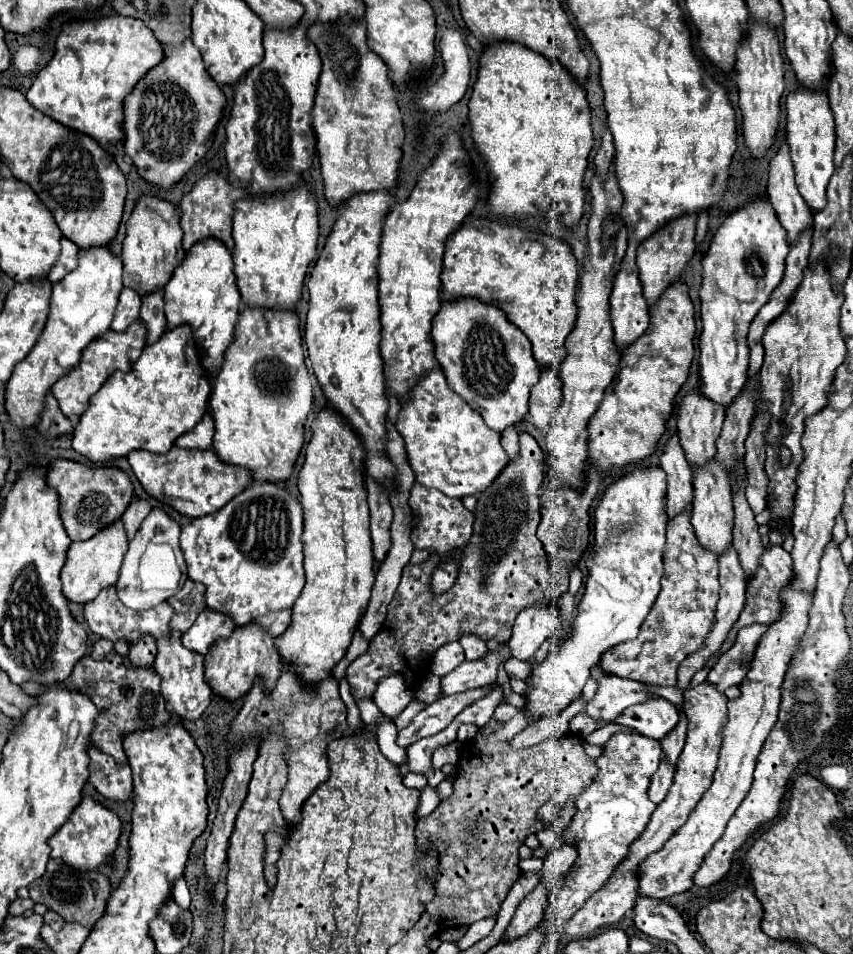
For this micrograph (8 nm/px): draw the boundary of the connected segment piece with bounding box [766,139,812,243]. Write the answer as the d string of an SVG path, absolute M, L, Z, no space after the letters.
M778 139L776 145L776 155L772 157L768 165L768 197L770 203L788 231L788 241L792 243L802 229L806 229L812 223L810 209L802 195L796 189L796 179L794 179L794 165L790 159L790 149L786 139Z

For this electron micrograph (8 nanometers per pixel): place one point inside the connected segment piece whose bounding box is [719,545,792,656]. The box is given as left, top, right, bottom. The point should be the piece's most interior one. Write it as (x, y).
(773, 574)

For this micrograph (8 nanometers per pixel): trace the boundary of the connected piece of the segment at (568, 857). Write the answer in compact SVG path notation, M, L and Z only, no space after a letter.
M564 843L560 849L552 851L546 857L542 881L548 887L554 887L554 883L558 883L560 877L574 865L574 859L578 859L578 849L574 847L574 843Z

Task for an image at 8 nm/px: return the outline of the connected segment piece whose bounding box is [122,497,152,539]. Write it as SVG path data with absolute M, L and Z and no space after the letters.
M134 497L130 501L130 507L126 507L124 515L122 515L122 521L124 521L124 527L126 527L126 533L128 533L128 539L134 537L134 531L138 531L140 523L144 521L144 517L152 511L150 503L146 499L138 499Z

